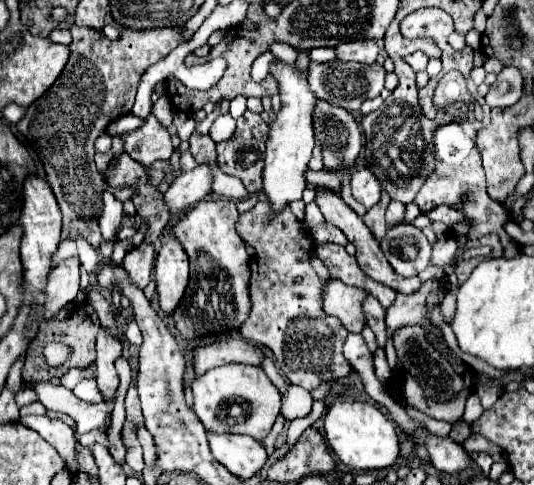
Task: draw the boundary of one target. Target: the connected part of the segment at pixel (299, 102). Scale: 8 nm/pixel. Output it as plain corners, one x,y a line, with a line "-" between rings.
276,60
270,66
270,74
278,80
280,86
280,100
282,108
276,114
276,120
270,124
270,134
266,140
266,154
264,154
264,170
262,170
262,192
268,198
268,204
274,214
280,214
290,202
300,200
306,188
306,170
312,158
314,148
314,126
312,114
314,104
318,98
308,86
308,70
296,70
294,64
286,64

